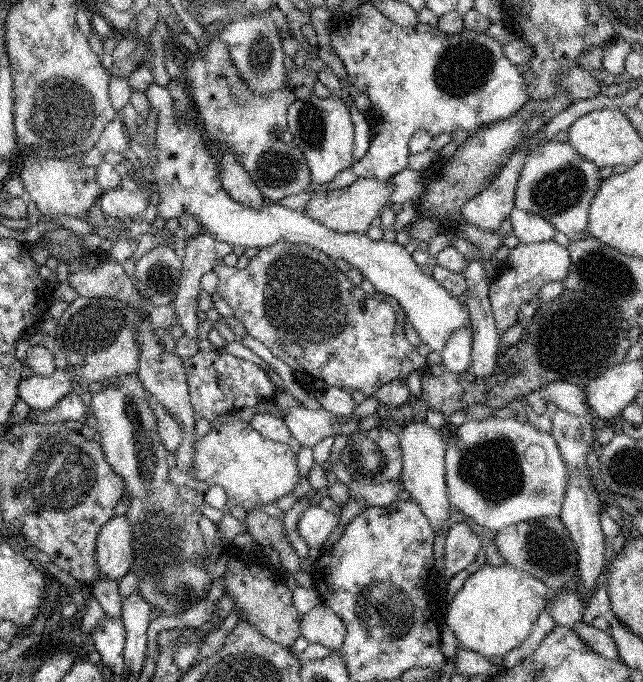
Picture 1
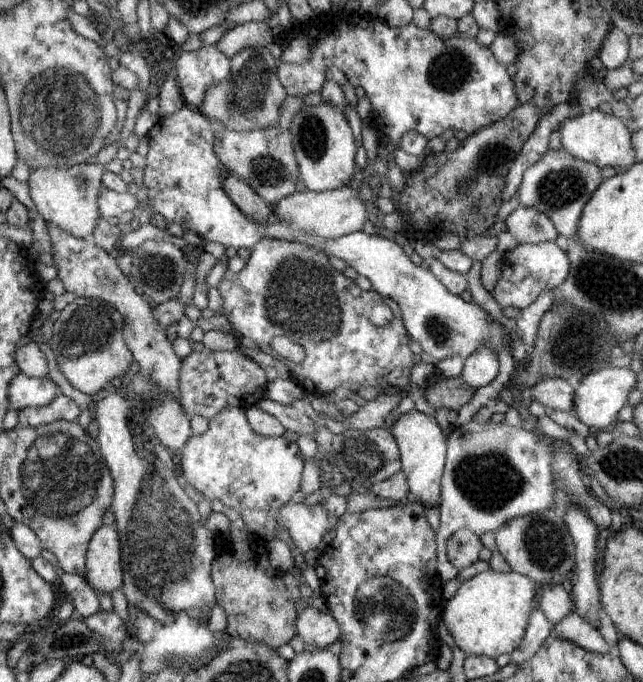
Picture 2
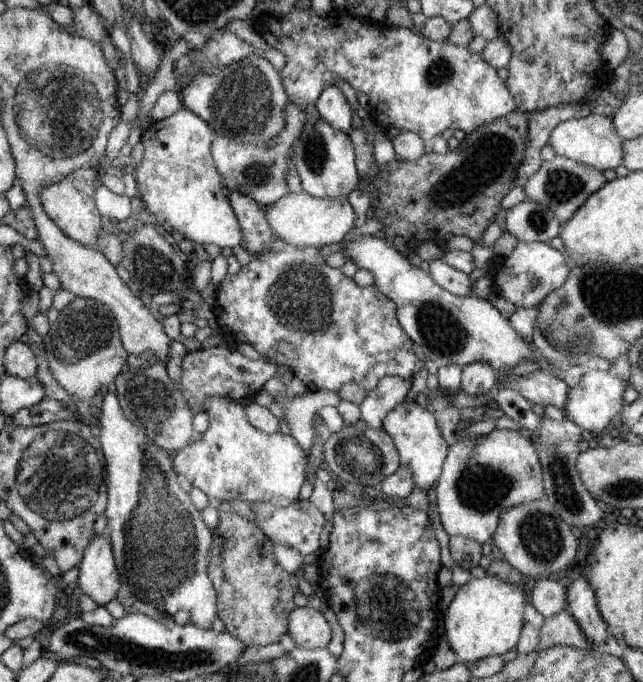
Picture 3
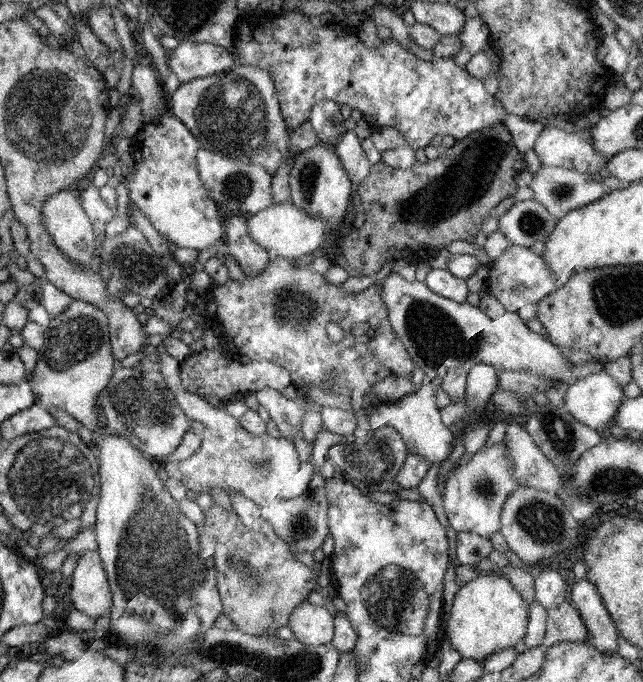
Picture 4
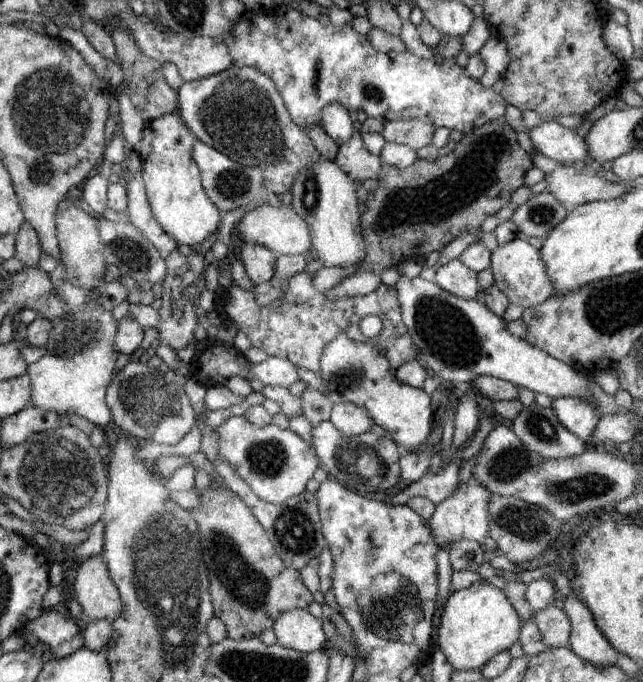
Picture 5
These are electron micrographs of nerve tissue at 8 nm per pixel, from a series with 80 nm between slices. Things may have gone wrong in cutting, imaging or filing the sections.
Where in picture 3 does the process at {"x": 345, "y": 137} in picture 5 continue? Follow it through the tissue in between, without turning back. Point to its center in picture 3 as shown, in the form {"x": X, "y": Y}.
{"x": 333, "y": 107}

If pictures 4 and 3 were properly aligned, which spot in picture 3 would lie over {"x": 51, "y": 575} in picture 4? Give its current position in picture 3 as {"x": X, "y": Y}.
{"x": 58, "y": 569}

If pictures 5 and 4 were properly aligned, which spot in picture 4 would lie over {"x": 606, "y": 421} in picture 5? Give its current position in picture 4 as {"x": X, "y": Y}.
{"x": 613, "y": 415}

